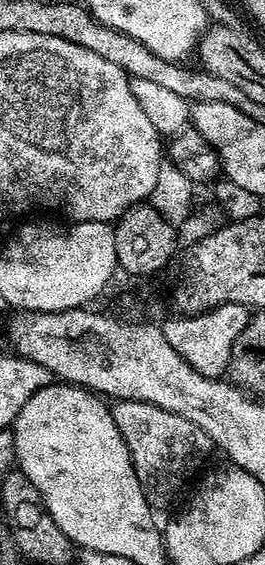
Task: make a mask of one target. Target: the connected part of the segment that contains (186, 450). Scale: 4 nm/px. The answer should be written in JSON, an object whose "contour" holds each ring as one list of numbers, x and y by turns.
{"contour":[[138,399,117,400,110,407,110,412,112,421,116,421,116,429,120,429,120,437,124,437,124,445,128,445,128,453,132,457,140,489,144,489,144,497,150,502,151,508,168,506,174,494,194,474,199,474,198,466,212,452,208,433,184,417]]}

